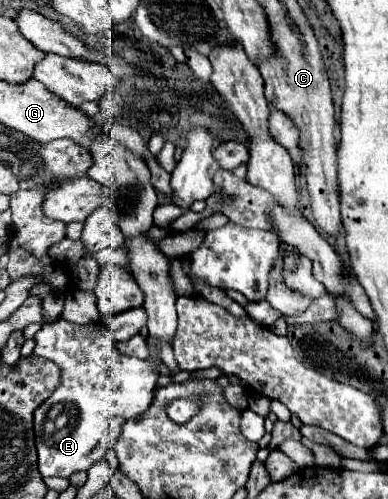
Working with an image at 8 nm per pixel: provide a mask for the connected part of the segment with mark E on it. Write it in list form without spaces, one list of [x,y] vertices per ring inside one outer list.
[[[59,320],[55,324],[43,324],[43,328],[35,334],[33,354],[51,360],[61,368],[61,384],[35,410],[35,444],[39,452],[39,472],[43,478],[69,478],[75,472],[89,470],[107,454],[111,442],[121,434],[121,426],[149,408],[157,382],[157,372],[153,370],[155,356],[151,356],[151,360],[137,360],[117,352],[113,343],[111,334],[99,322],[79,326],[67,320]]]

